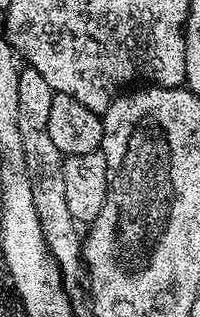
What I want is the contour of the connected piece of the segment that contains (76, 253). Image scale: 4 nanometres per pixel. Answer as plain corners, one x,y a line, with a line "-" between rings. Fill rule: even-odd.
28,67
20,70
19,79
19,139
23,139
23,163
31,183
31,195
35,199
35,211
39,215
39,223
43,227
43,239
49,248
49,254
57,260
57,266
61,269
61,275
66,282
73,283
77,276
82,276
83,262
81,259
82,234
77,234
78,222
74,221
71,211
67,211
67,193
63,191
63,163
65,157
55,147
55,142
51,140
51,135
47,131
47,115
51,115
51,99
53,98
53,88
39,75
39,71

